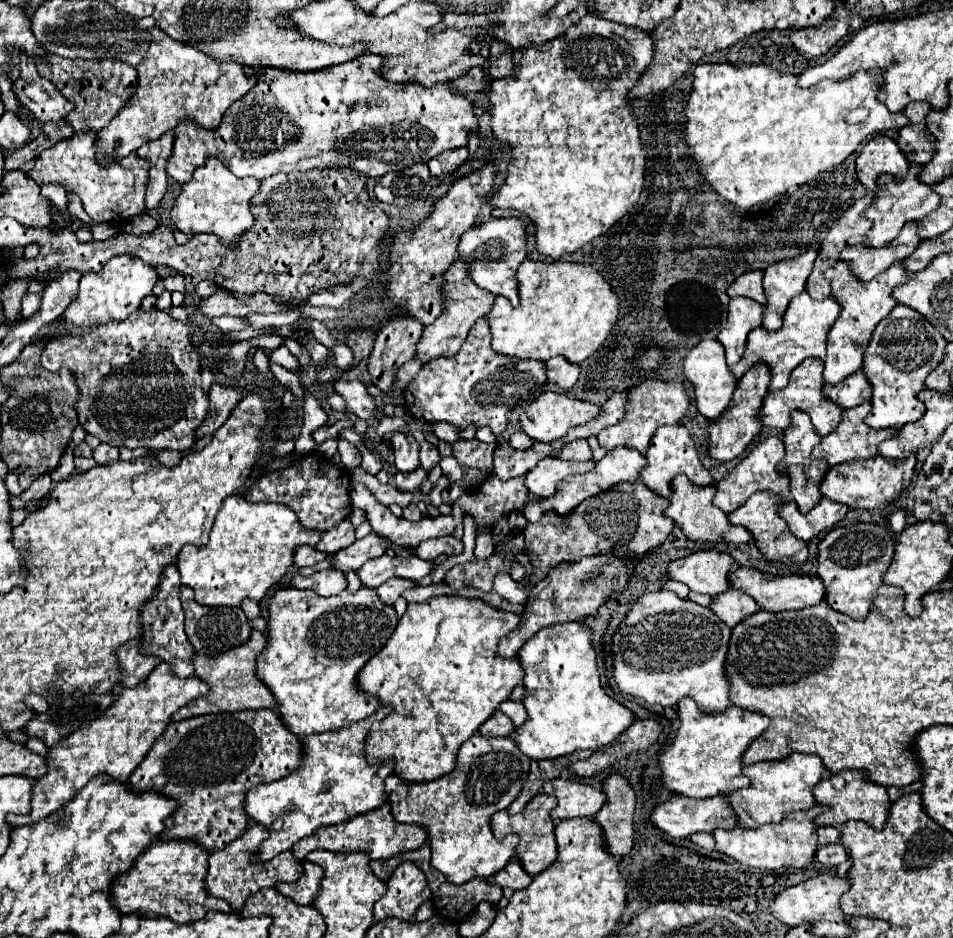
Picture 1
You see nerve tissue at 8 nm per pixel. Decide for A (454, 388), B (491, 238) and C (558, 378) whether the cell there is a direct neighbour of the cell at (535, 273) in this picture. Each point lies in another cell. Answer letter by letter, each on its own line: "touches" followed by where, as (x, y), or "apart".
A: touches (501, 354)
B: touches (517, 281)
C: touches (563, 358)

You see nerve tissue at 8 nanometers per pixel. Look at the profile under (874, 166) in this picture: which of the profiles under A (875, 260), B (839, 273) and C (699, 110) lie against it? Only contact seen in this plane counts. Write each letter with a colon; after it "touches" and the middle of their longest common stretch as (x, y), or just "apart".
A: apart
B: apart
C: touches (872, 137)

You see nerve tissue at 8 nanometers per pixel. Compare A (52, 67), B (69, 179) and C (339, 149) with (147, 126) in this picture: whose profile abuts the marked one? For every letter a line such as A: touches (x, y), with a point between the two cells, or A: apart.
A: touches (123, 102)
B: touches (109, 162)
C: touches (224, 111)

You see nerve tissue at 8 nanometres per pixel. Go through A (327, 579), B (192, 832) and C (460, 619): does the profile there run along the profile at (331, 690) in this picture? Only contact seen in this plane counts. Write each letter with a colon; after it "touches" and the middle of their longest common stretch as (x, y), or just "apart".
A: touches (315, 591)
B: touches (287, 727)
C: touches (367, 661)

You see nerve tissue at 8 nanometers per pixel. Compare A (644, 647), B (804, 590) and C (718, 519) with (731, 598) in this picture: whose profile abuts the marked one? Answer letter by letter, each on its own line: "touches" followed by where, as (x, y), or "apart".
A: touches (718, 618)
B: touches (746, 594)
C: apart

